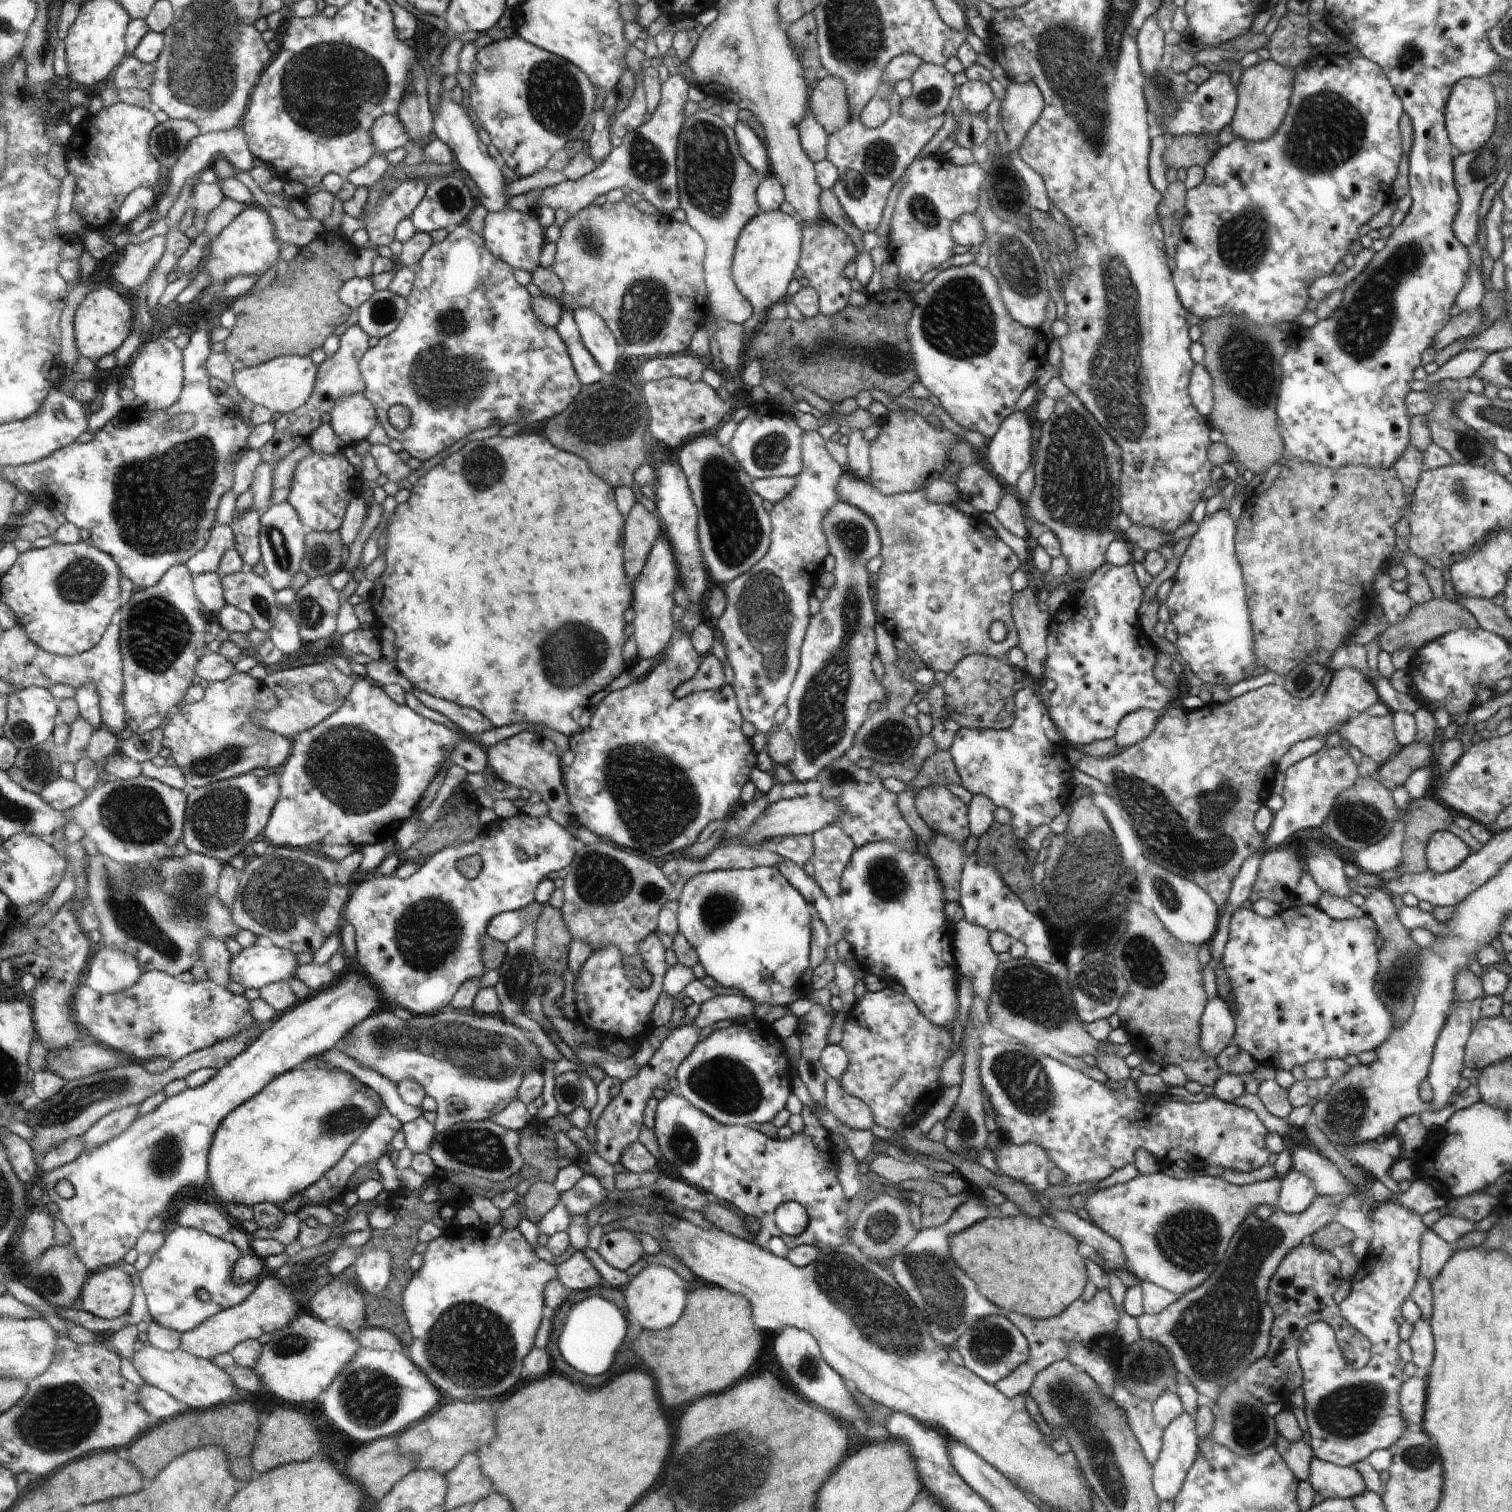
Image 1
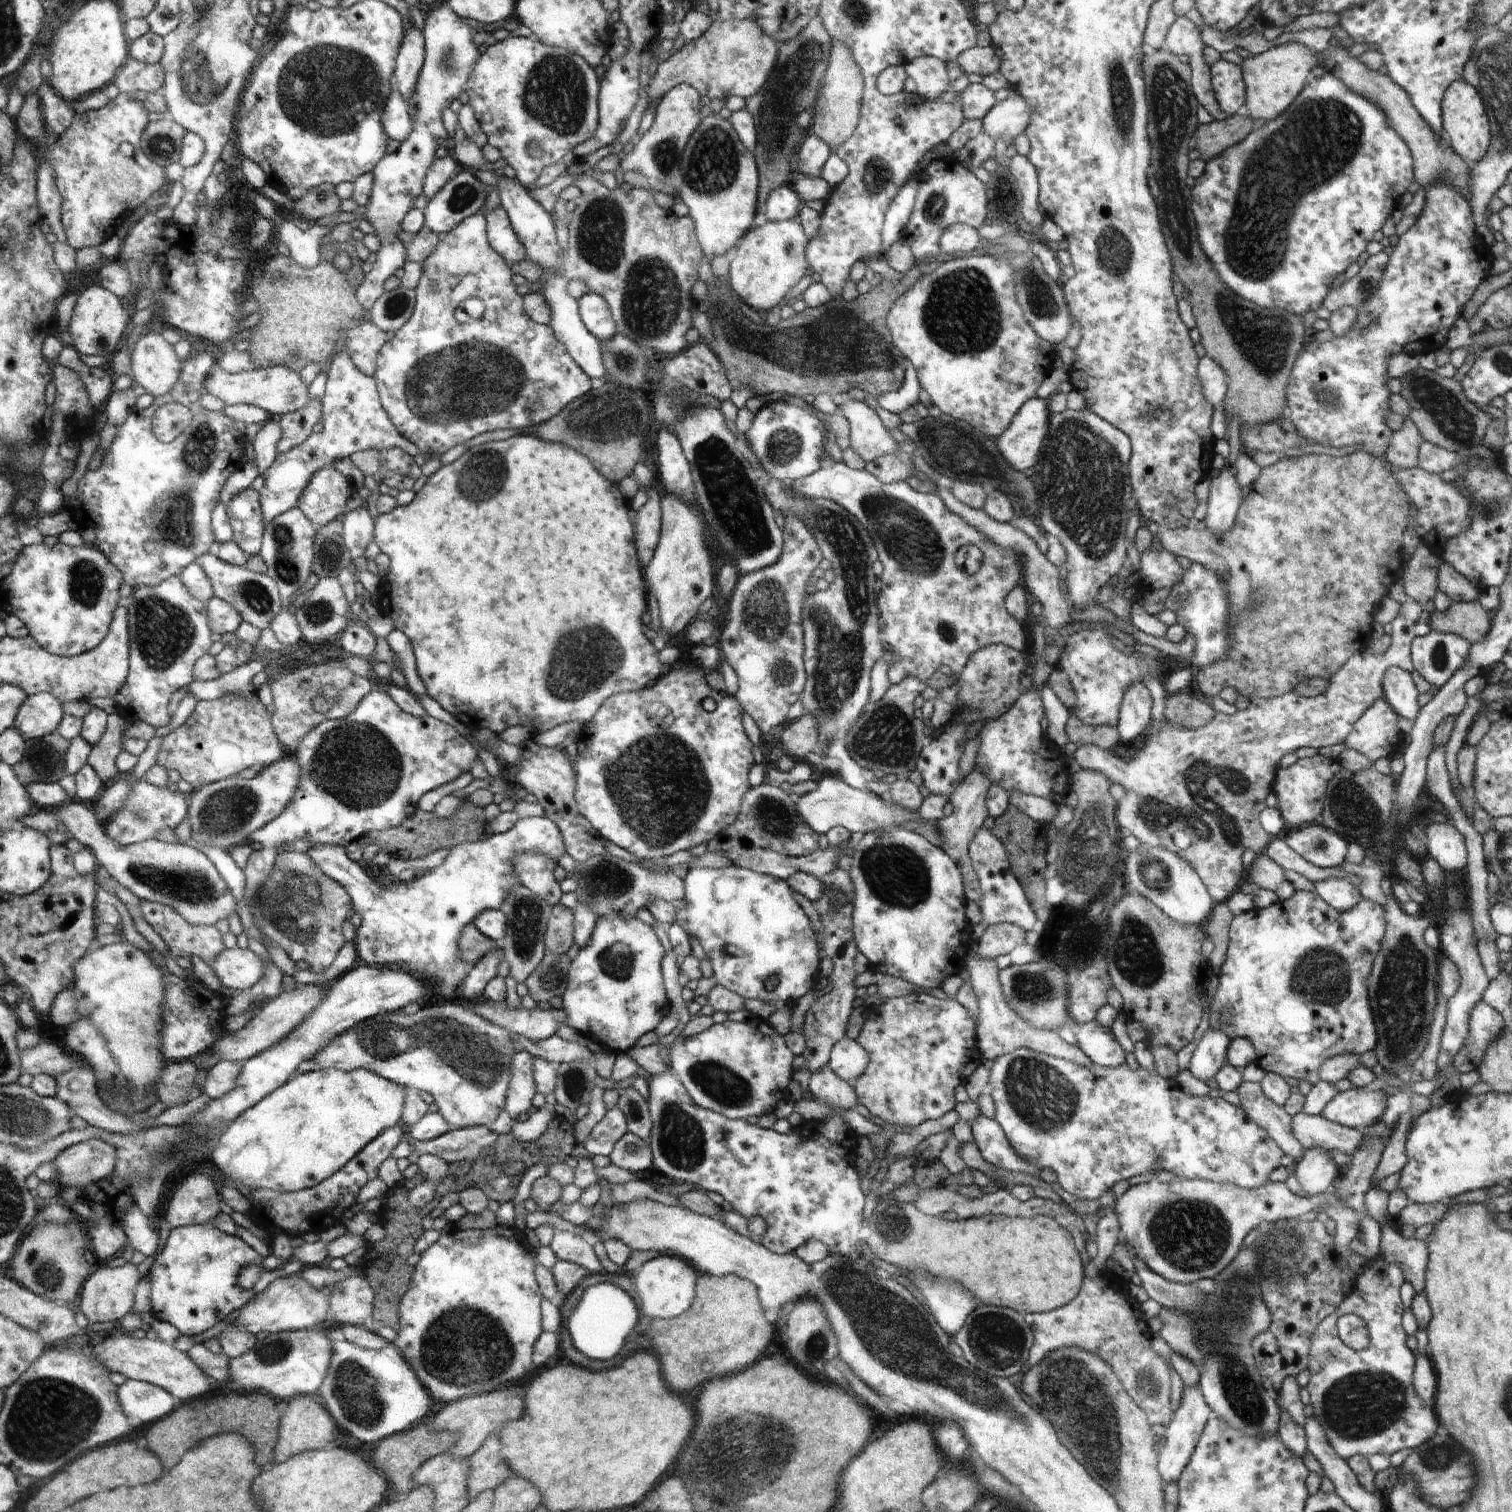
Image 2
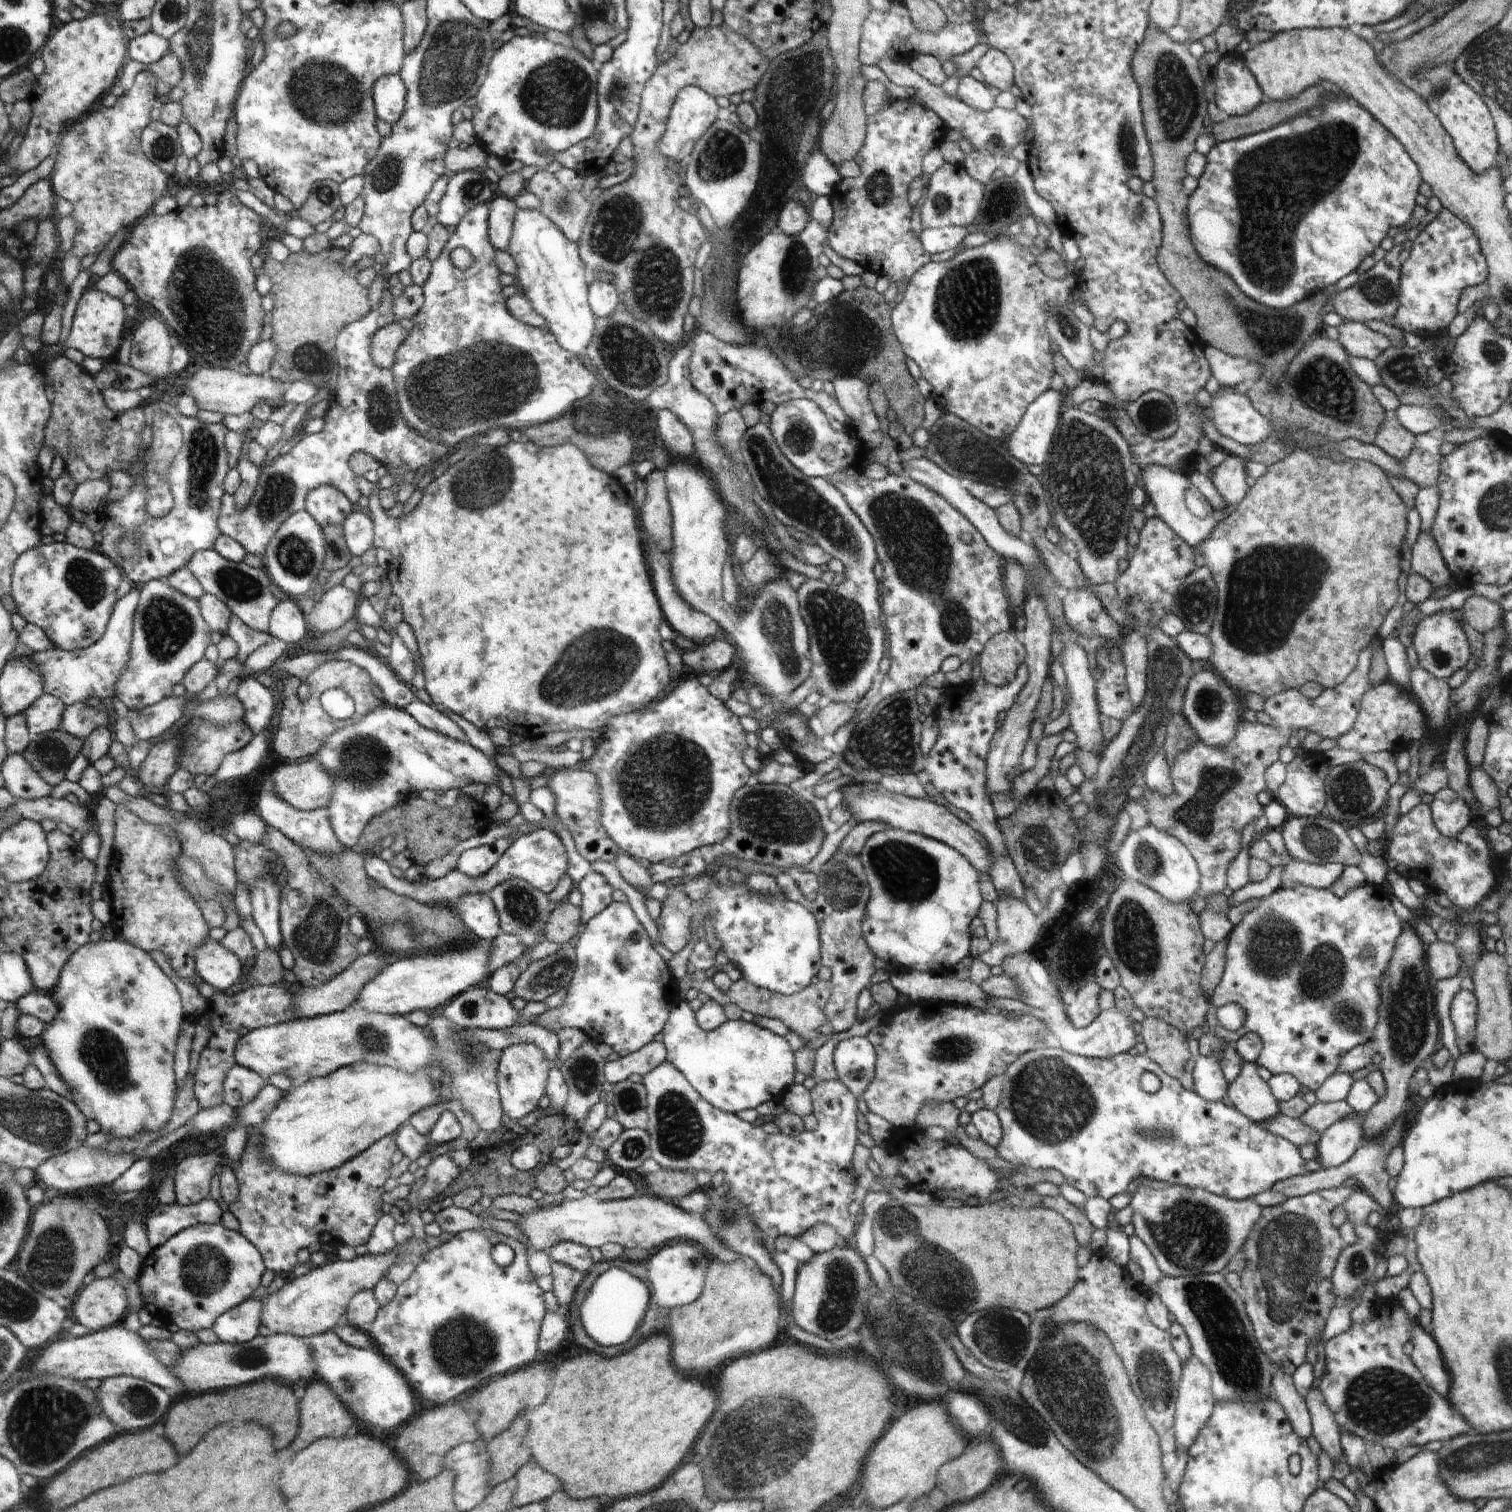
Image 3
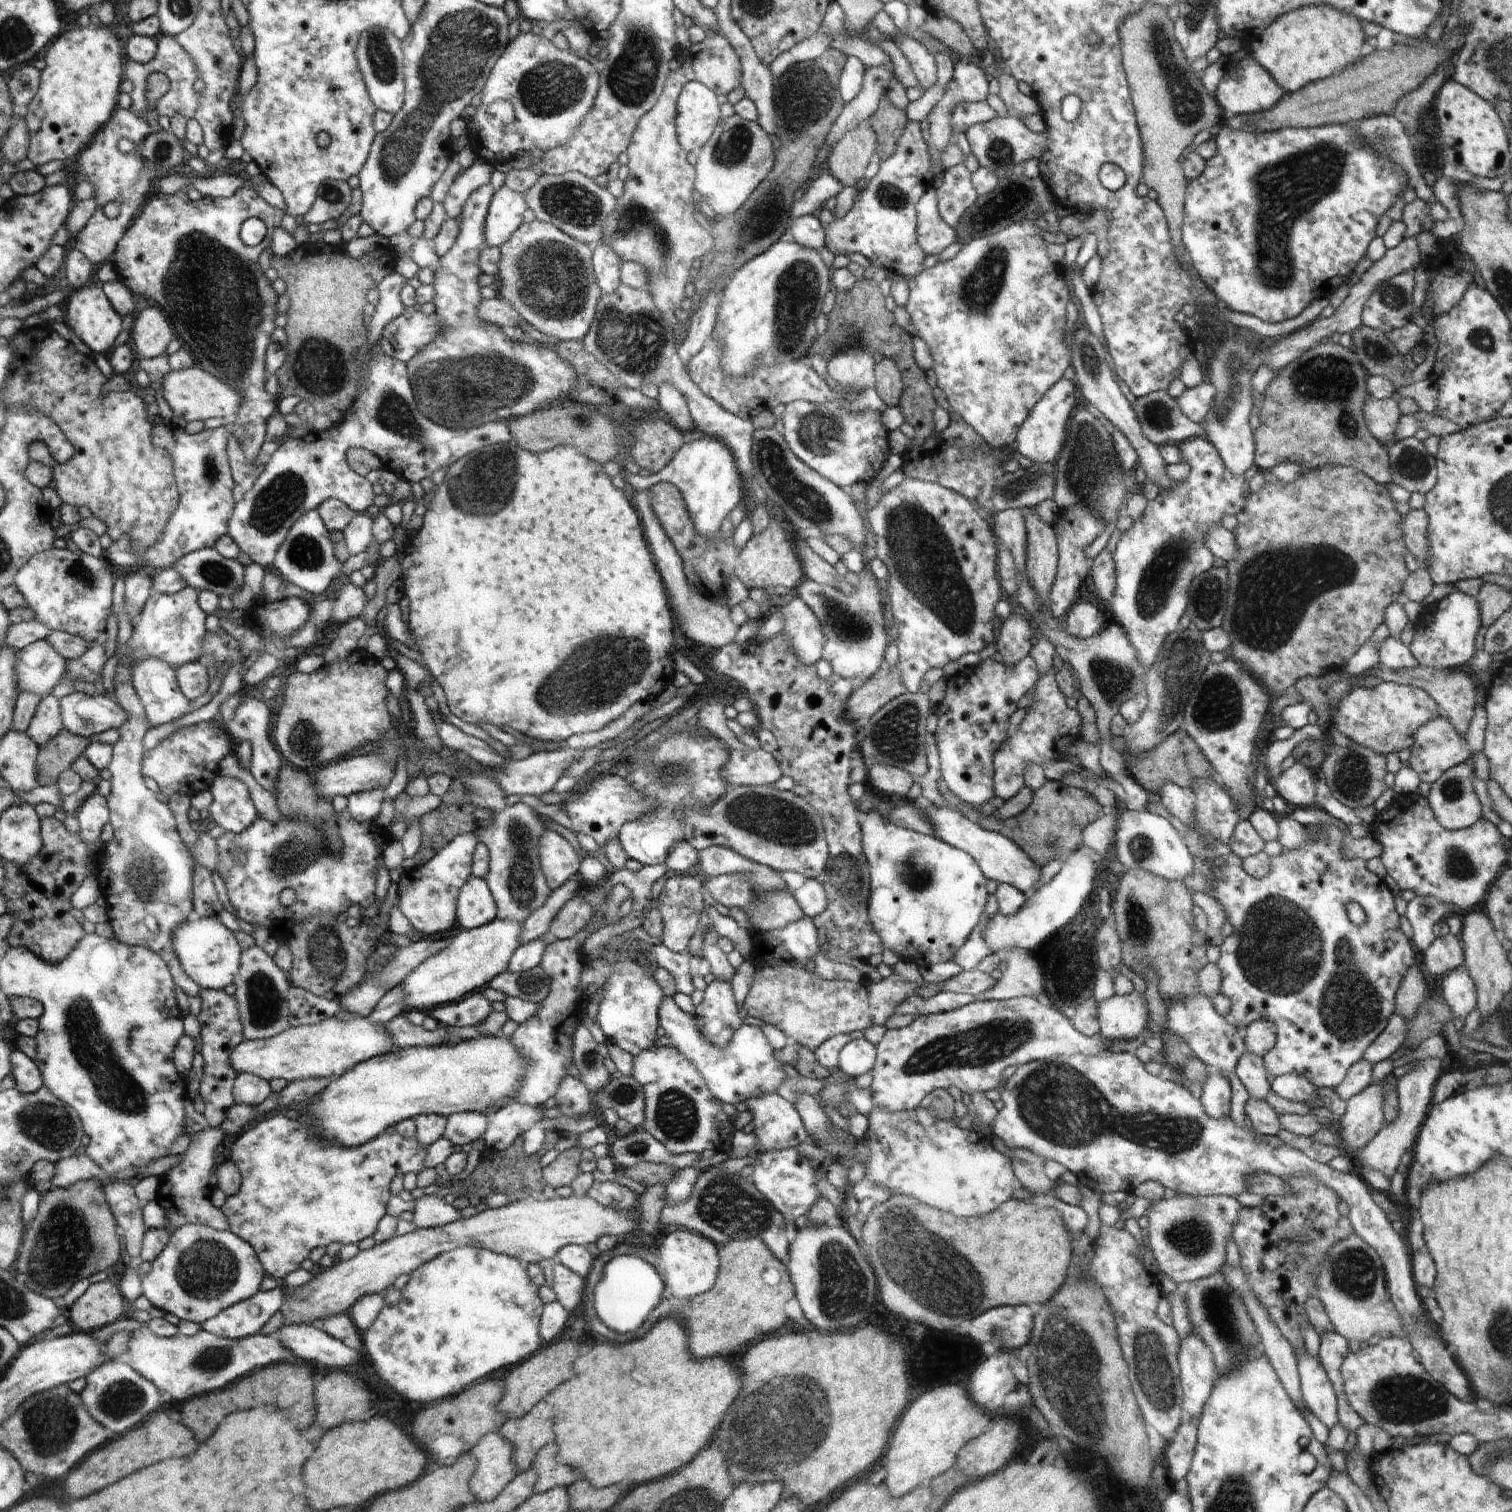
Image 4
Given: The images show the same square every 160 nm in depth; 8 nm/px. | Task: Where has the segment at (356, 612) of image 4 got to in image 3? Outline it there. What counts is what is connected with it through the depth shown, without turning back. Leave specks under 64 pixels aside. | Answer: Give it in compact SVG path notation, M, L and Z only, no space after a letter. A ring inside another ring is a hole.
M338 585L318 596L309 614L304 614L308 629L314 633L335 631L356 616L361 595Z

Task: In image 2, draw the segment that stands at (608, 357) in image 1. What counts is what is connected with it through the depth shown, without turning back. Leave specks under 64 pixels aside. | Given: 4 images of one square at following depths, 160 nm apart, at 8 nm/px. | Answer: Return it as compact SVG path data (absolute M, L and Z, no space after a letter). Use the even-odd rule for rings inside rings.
M588 291L579 302L585 325L599 342L614 336L617 332L615 322L609 304L600 293Z

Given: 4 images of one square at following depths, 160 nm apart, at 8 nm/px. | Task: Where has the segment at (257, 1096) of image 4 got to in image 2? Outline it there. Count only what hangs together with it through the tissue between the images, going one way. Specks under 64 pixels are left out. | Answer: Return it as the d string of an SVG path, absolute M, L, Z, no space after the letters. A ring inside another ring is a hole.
M218 1060L213 1067L209 1068L202 1096L216 1100L231 1093L237 1087L242 1065L243 1063L238 1061Z

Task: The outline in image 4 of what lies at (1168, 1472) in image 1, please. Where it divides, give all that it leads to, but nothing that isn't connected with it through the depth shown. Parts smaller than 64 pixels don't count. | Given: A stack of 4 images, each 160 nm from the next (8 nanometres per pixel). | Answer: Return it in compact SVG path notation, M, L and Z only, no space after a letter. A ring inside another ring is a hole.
M1191 1329L1185 1339L1181 1340L1180 1348L1177 1354L1179 1364L1180 1384L1183 1388L1183 1412L1184 1417L1197 1419L1201 1415L1202 1407L1211 1393L1215 1380L1219 1377L1219 1370L1215 1365L1212 1351L1202 1340L1202 1337Z

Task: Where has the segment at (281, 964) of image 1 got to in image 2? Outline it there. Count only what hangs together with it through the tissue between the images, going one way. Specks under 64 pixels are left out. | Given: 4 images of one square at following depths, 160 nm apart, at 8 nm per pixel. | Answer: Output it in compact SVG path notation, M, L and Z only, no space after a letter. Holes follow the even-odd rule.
M225 948L211 966L223 987L246 990L263 976L263 963L249 948Z

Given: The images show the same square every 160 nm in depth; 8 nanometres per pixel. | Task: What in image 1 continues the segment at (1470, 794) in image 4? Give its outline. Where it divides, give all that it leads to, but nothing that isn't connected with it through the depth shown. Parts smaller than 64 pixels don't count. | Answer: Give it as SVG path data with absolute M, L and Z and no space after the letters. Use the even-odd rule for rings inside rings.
M1450 831L1432 834L1425 850L1428 869L1439 875L1460 866L1470 853L1466 843Z

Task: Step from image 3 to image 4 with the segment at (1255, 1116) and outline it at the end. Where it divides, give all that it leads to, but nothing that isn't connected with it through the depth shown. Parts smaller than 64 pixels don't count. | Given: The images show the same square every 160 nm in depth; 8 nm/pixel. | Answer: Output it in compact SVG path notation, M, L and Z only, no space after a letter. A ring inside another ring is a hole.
M1245 1051L1234 1071L1247 1088L1249 1098L1265 1100L1271 1091L1271 1084L1266 1079L1267 1070L1263 1063L1263 1057Z

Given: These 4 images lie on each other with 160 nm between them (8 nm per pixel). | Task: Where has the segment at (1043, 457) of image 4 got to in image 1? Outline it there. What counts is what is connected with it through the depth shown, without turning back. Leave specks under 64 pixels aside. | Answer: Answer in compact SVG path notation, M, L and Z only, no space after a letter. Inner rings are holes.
M1016 411L1016 414L1012 413L1012 418L1008 418L1008 422L1003 422L1002 428L987 441L986 459L990 462L992 470L996 472L996 476L1008 484L1016 485L1018 476L1028 470L1032 462L1030 448L1032 448L1030 418L1024 411Z

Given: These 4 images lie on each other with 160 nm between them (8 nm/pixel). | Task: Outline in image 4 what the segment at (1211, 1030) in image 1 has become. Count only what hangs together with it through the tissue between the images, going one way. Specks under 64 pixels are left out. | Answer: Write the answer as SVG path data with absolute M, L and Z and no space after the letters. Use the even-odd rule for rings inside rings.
M1209 1070L1209 1079L1203 1086L1200 1100L1210 1118L1217 1121L1231 1118L1231 1086L1220 1070Z

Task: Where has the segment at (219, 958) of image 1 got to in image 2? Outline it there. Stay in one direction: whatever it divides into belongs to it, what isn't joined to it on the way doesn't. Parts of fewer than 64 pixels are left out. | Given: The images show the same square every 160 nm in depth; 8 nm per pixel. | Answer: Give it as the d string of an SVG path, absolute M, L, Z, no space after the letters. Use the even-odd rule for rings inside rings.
M140 899L140 905L143 917L162 936L174 958L181 956L190 958L189 955L192 954L211 967L220 952L226 948L222 942L223 934L214 925L189 925L189 922L174 907L166 906L161 902Z

